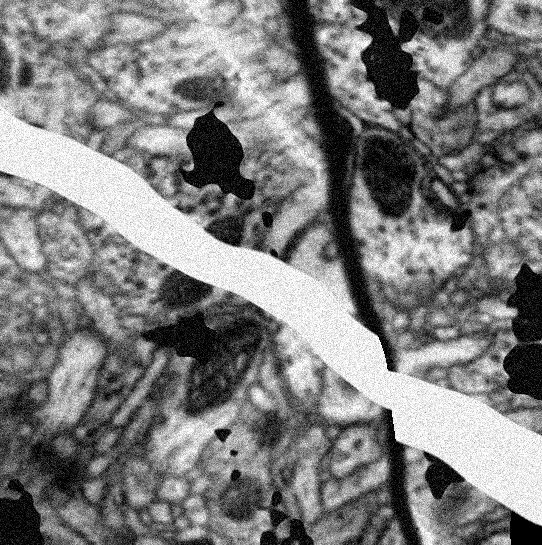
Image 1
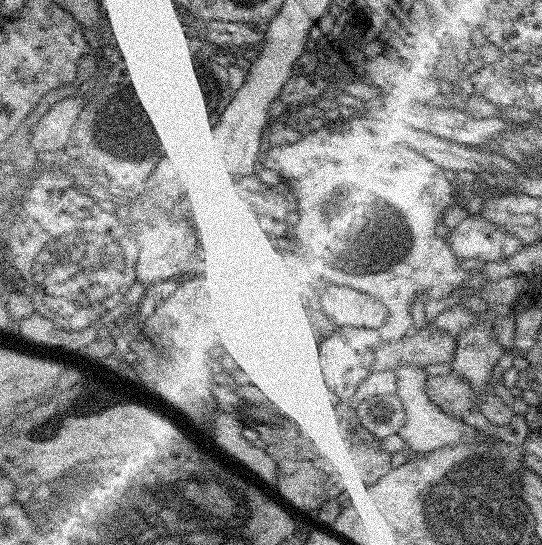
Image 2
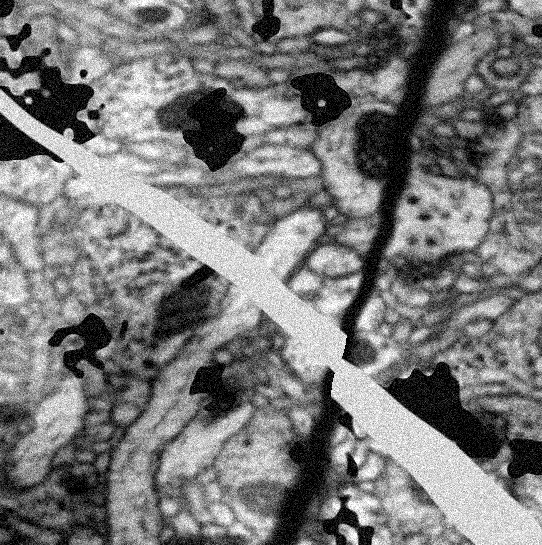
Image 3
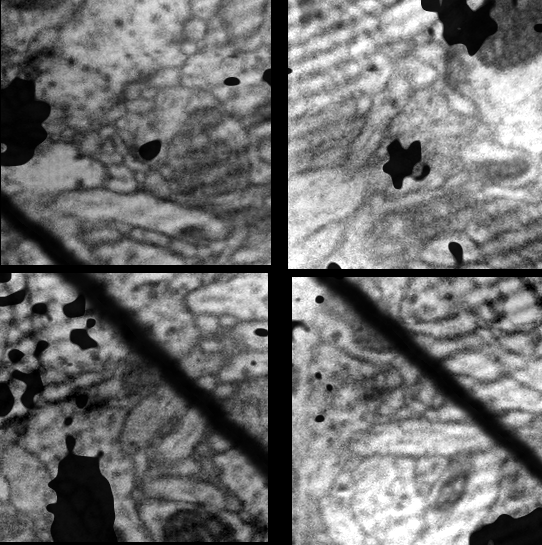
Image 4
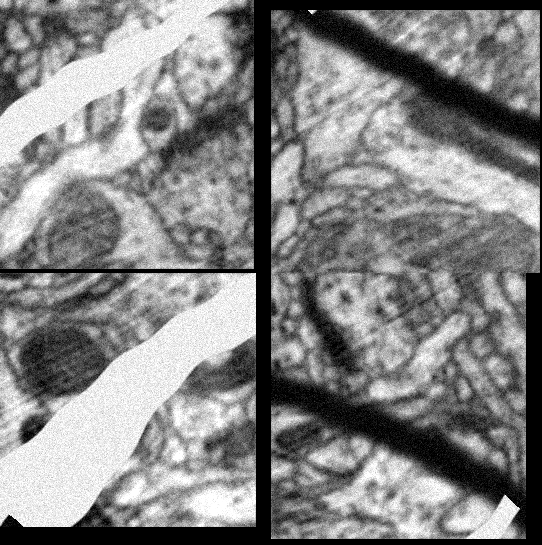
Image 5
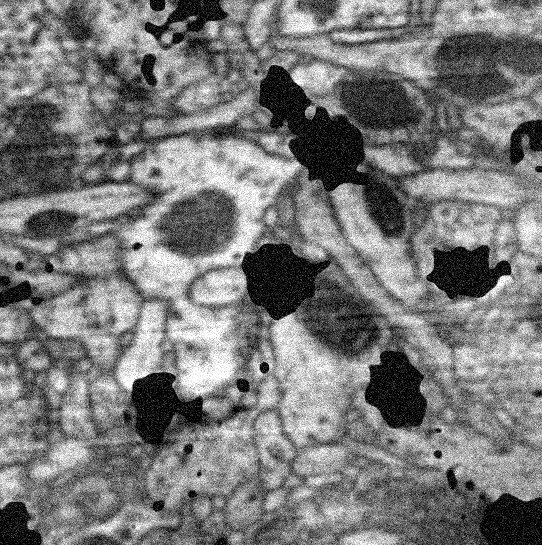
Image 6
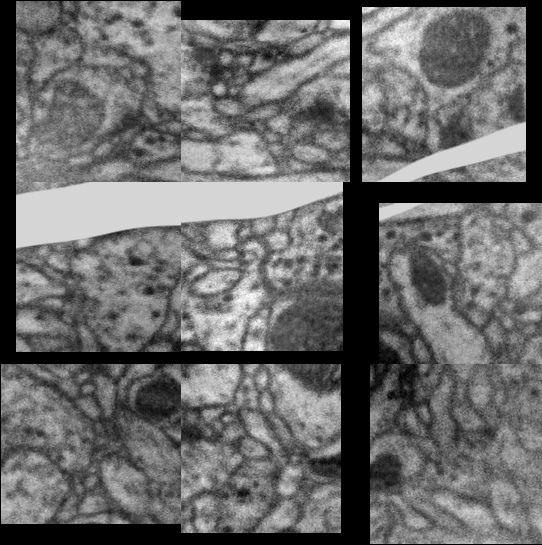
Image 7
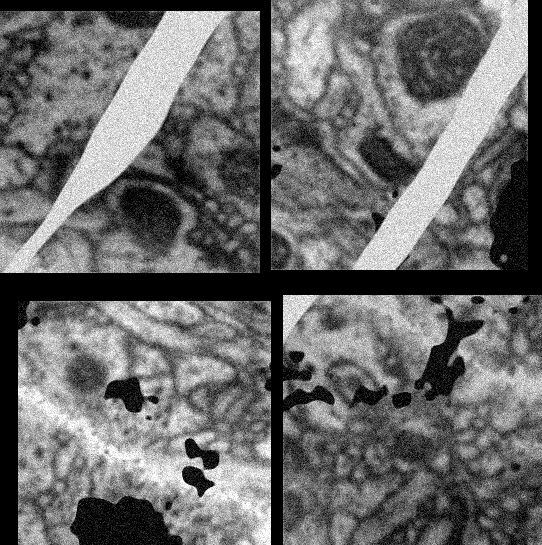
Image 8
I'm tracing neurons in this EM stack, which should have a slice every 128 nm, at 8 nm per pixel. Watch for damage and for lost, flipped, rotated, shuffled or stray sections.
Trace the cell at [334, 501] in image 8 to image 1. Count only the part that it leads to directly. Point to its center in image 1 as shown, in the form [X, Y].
[335, 494]

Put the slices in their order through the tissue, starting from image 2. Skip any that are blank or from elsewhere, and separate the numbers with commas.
2, 5, 6, 4, 7, 8, 1, 3

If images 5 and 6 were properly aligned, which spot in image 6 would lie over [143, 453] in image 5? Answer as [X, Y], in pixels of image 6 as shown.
[420, 136]

